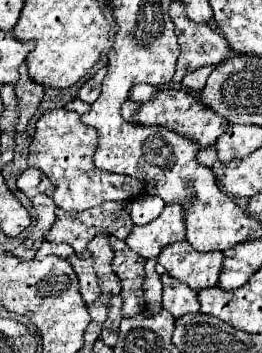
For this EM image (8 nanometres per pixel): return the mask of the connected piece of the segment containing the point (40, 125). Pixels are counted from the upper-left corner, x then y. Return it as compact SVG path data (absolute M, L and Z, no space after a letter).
M68 109L44 111L36 123L36 133L28 151L28 165L40 169L46 177L52 179L54 197L52 201L64 211L86 211L90 207L102 205L104 201L134 199L142 193L142 181L136 181L128 175L114 175L100 171L92 155L96 151L96 131L80 121L80 115Z

